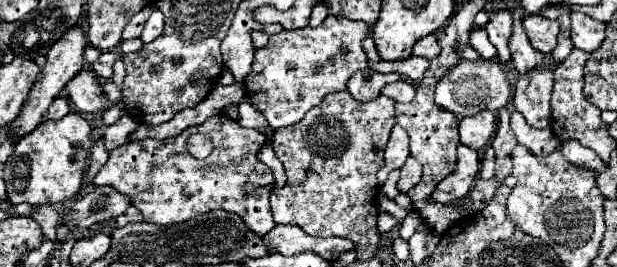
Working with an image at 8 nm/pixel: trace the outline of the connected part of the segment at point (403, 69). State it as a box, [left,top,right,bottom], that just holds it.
[370,57,428,83]

